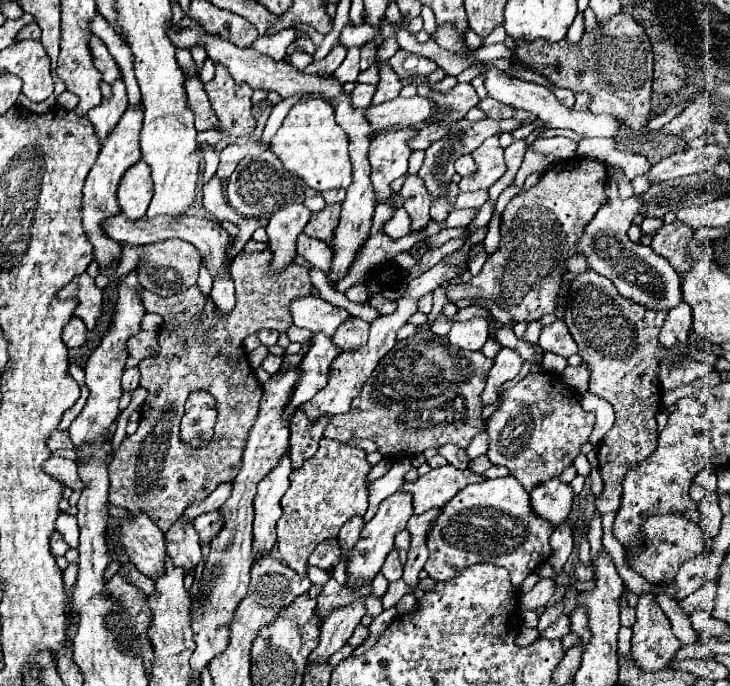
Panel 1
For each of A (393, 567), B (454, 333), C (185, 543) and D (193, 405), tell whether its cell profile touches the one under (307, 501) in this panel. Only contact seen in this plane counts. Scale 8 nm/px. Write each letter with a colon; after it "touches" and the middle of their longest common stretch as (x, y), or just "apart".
A: apart
B: apart
C: apart
D: apart

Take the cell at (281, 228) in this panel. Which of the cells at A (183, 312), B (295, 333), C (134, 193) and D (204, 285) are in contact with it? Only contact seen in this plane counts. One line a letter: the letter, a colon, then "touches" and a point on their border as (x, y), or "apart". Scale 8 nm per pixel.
A: touches (270, 263)
B: apart
C: apart
D: apart

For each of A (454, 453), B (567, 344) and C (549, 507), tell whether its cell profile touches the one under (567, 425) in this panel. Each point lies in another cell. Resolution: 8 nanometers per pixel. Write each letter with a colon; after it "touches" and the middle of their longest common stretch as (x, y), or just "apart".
A: apart
B: apart
C: touches (543, 482)

